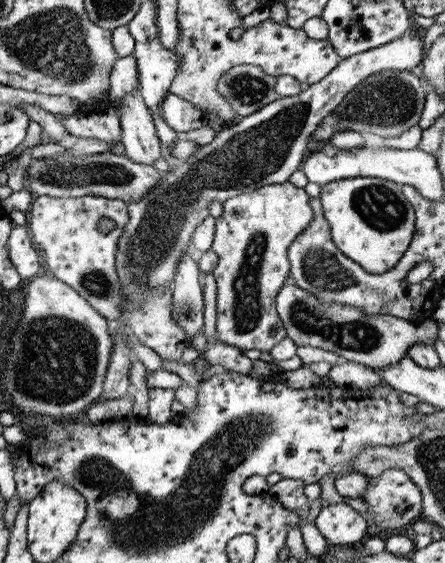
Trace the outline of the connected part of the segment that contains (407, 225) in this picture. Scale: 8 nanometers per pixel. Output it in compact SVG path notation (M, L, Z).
M378 177L342 178L322 184L318 198L333 243L346 258L359 264L366 272L382 274L390 270L408 248L413 237L415 214L412 205L402 194L401 184Z

